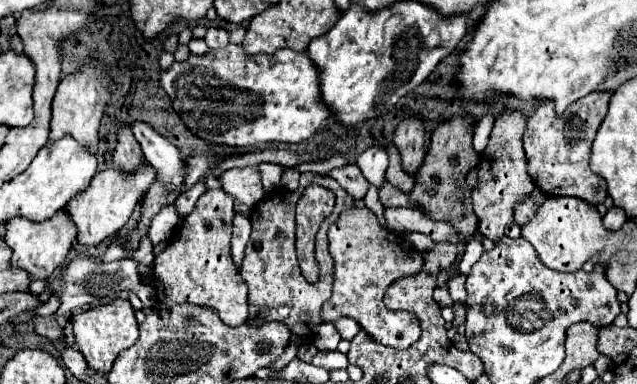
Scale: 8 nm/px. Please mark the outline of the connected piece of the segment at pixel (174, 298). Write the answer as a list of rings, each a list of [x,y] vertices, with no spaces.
[[[207,190],[185,218],[167,250],[159,252],[153,262],[157,294],[175,304],[207,306],[219,314],[227,326],[241,326],[249,314],[247,284],[235,268],[229,254],[233,226],[233,198],[223,190]]]

